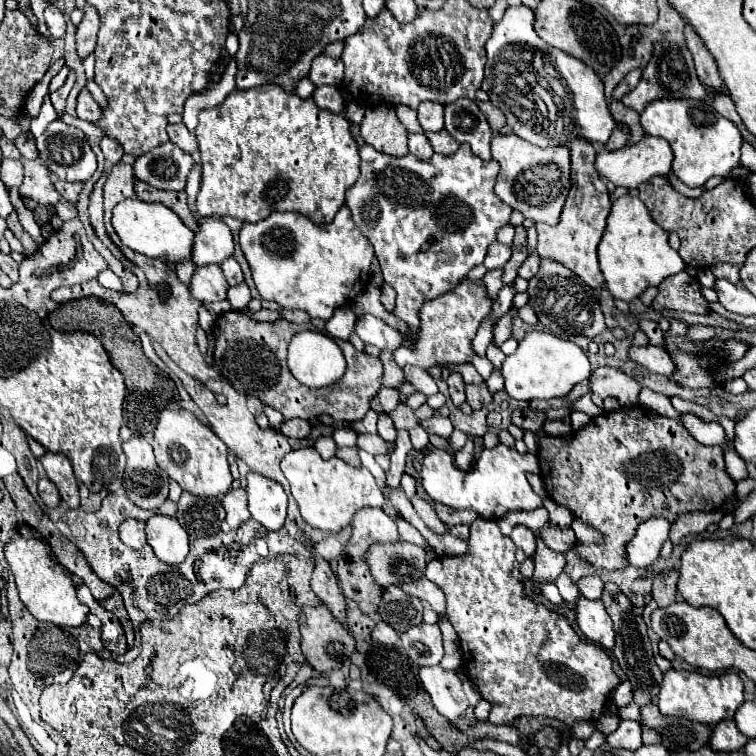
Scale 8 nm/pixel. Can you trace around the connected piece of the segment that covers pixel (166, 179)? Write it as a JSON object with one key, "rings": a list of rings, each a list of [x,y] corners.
{"rings":[[[167,141],[165,145],[155,147],[155,151],[141,155],[135,161],[133,171],[139,181],[145,181],[157,189],[183,191],[193,167],[193,157],[181,151],[175,143]]]}

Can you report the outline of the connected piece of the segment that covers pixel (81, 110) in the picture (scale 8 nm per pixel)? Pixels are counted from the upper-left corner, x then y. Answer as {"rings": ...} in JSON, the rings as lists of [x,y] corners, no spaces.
{"rings":[[[83,89],[77,97],[77,117],[85,121],[95,121],[99,119],[99,115],[101,115],[101,107],[93,99],[93,95],[87,89]]]}

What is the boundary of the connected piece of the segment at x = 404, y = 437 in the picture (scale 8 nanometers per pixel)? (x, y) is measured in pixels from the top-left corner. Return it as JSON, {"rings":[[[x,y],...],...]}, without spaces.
{"rings":[[[396,432],[395,448],[391,453],[391,469],[387,473],[387,485],[389,487],[399,487],[399,481],[405,473],[405,463],[407,455],[411,453],[413,445],[409,439],[408,432]]]}

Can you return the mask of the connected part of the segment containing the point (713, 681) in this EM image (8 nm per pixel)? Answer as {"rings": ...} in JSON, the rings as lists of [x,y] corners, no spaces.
{"rings":[[[669,669],[663,675],[663,683],[661,683],[661,689],[659,689],[659,711],[663,715],[687,717],[691,721],[699,721],[699,723],[705,723],[705,725],[715,725],[723,719],[733,717],[743,701],[745,701],[743,681],[737,673],[703,675],[703,673],[697,673],[697,671]]]}

